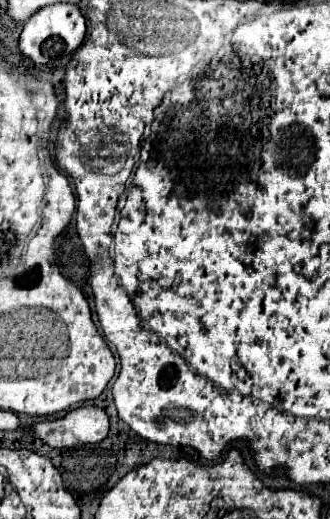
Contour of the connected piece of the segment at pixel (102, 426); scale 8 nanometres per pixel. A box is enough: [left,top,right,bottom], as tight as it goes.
[31,406,109,448]

